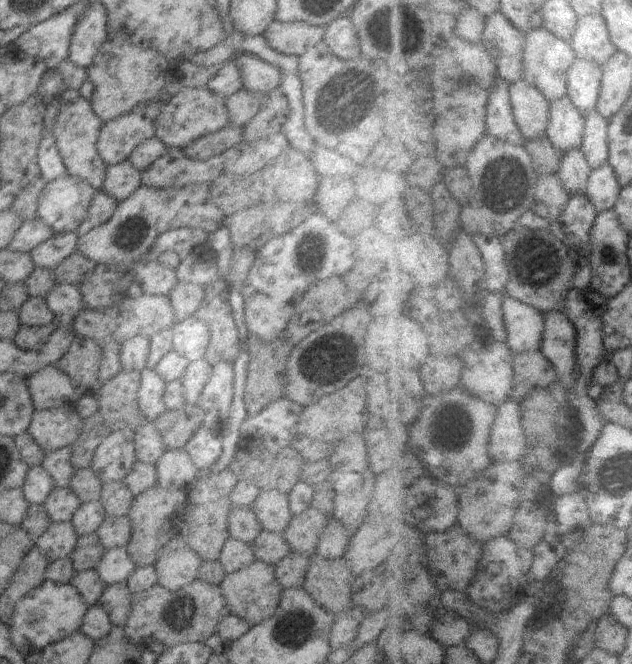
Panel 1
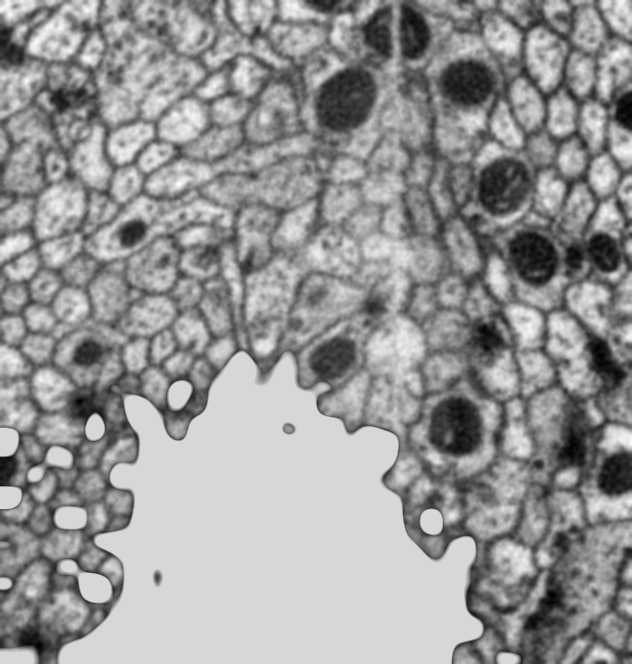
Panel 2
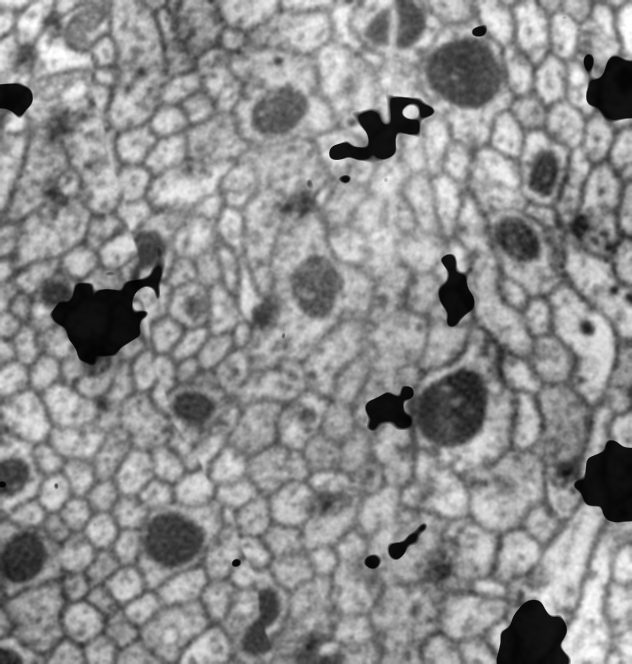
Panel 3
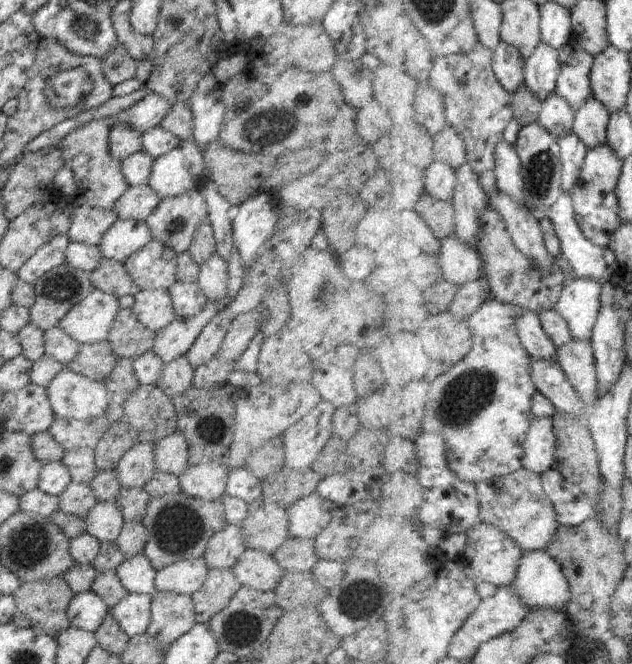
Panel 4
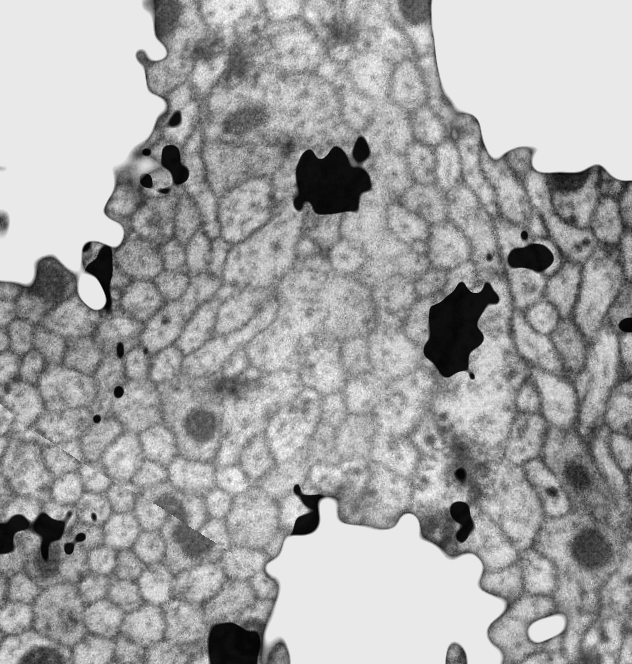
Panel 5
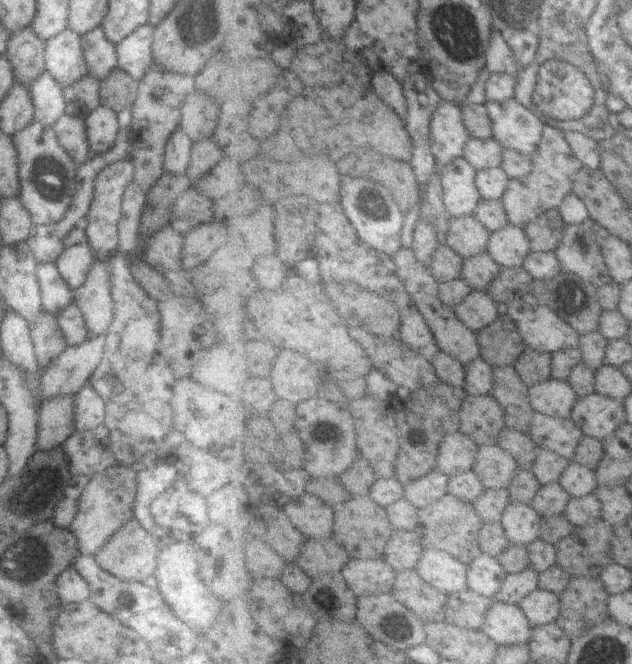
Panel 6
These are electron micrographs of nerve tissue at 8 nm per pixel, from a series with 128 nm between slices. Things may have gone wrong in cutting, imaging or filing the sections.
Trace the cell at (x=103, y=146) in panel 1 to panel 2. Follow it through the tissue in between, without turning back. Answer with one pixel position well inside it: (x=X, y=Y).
(x=123, y=146)

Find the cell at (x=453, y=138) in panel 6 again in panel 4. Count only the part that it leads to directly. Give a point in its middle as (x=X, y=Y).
(x=207, y=104)

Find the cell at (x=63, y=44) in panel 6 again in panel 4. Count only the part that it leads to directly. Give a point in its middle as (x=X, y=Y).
(x=576, y=85)

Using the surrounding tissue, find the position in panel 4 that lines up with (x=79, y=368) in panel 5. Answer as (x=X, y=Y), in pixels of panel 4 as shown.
(x=93, y=377)

